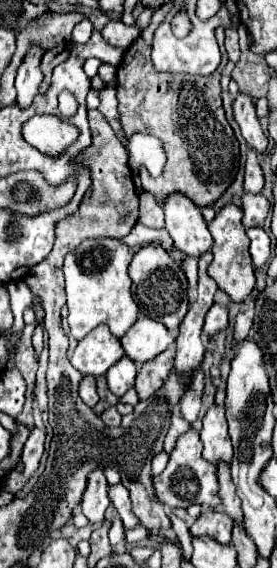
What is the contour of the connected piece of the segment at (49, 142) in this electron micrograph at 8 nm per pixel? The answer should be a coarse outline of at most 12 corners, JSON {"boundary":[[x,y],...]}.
{"boundary":[[51,115],[21,127],[23,139],[57,155],[77,139],[77,129]]}

